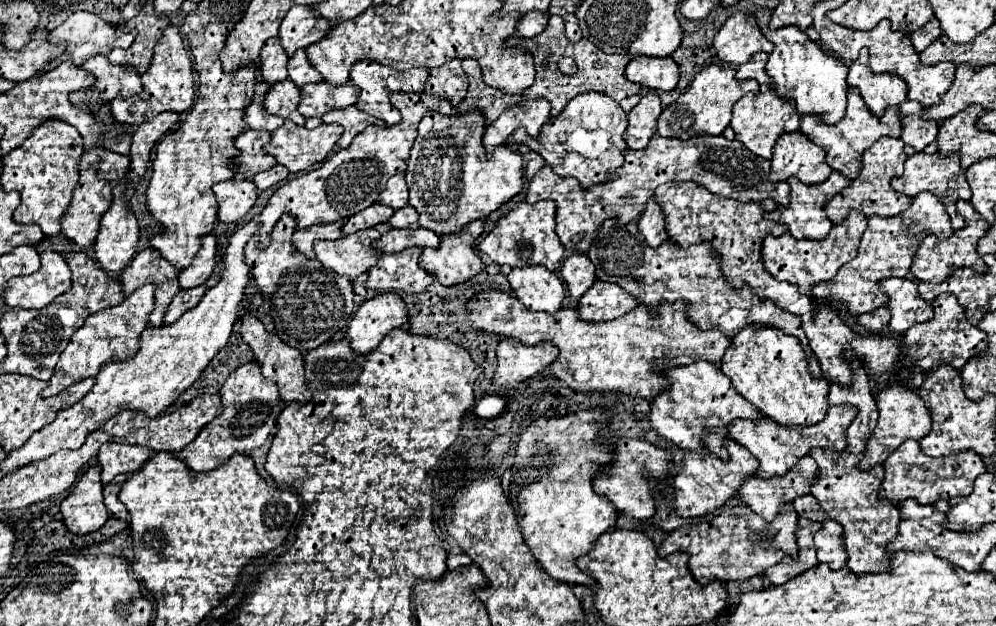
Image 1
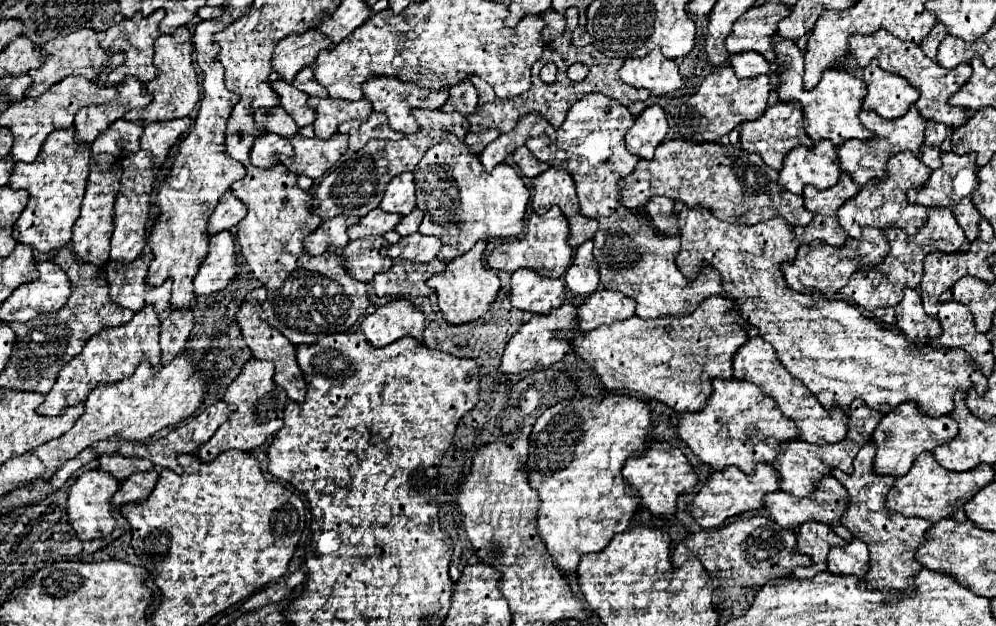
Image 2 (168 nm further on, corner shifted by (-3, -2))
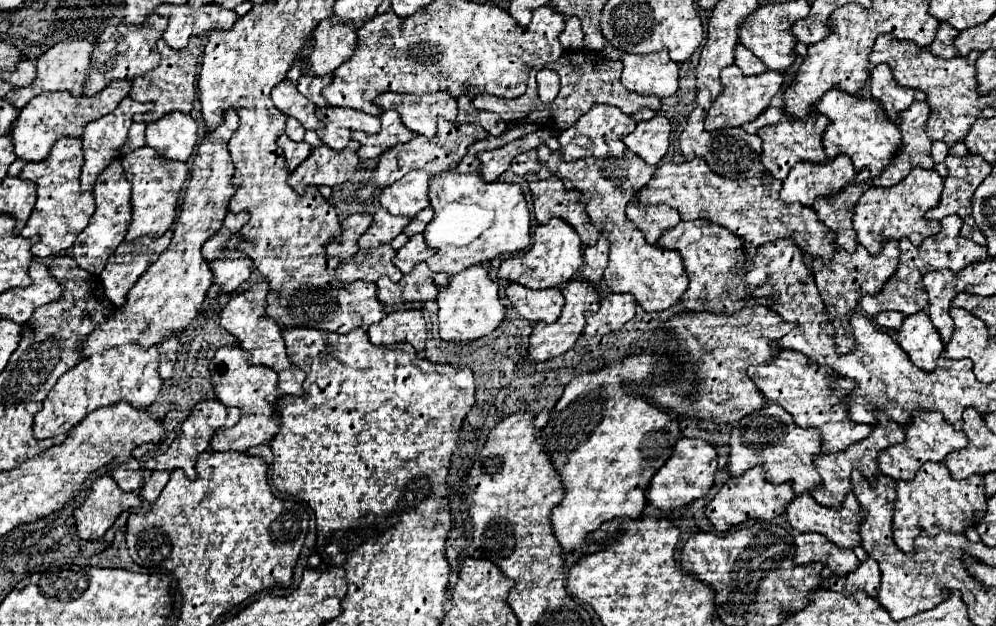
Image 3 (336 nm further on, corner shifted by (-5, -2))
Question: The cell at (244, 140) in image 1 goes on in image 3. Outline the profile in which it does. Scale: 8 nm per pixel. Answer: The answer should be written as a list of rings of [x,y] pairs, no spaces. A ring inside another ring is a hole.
[[[282,135],[280,139],[278,139],[278,145],[282,147],[282,151],[284,151],[284,159],[286,159],[286,169],[288,171],[294,171],[308,155],[310,155],[310,145],[308,143],[304,143],[304,141],[300,141],[300,143],[296,143],[296,141],[292,141],[288,135]]]

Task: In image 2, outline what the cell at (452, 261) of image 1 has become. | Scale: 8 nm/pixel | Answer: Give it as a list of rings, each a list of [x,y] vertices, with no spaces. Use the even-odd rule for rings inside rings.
[[[476,243],[472,247],[472,251],[464,253],[460,259],[452,259],[452,263],[446,263],[444,273],[428,279],[428,285],[432,289],[436,289],[438,307],[444,313],[446,323],[450,323],[450,325],[462,325],[462,323],[480,319],[486,311],[492,309],[492,303],[498,297],[500,279],[494,269],[486,267],[484,249],[486,249],[486,243]]]

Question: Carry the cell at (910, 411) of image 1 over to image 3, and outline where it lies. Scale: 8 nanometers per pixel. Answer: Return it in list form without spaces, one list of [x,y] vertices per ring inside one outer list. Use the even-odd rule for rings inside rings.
[[[914,411],[914,419],[904,427],[906,439],[900,445],[886,447],[878,455],[878,467],[884,475],[892,479],[914,479],[916,471],[920,469],[922,463],[926,461],[942,461],[948,453],[958,451],[968,445],[968,437],[964,431],[956,431],[948,421],[938,411]]]

